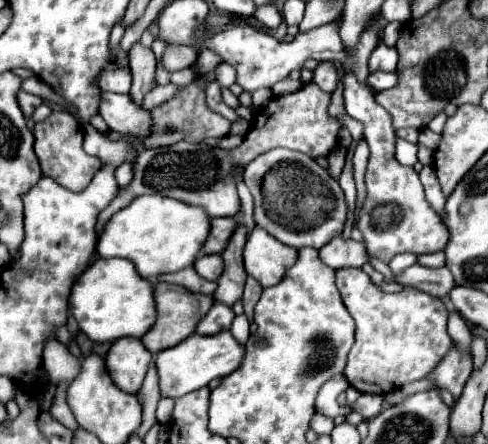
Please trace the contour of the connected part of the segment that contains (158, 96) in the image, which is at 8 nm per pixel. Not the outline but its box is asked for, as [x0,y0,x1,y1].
[143,85,177,111]

